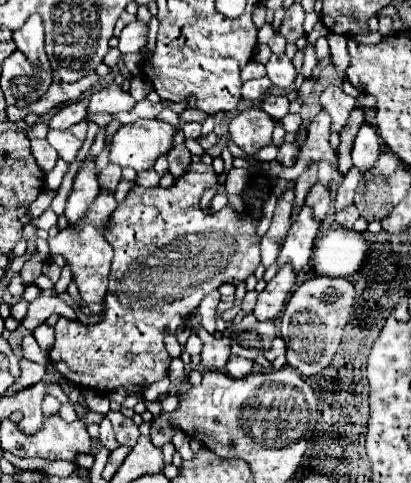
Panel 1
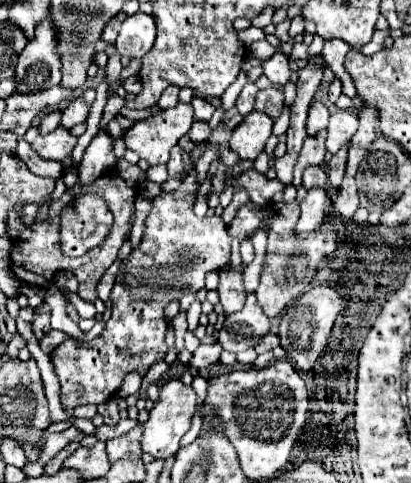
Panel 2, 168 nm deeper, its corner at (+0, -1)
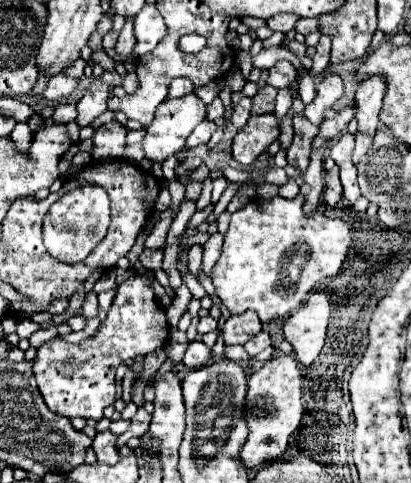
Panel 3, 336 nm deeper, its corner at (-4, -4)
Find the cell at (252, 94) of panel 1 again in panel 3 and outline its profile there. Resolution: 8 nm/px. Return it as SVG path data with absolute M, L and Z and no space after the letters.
M243 96L241 100L239 100L239 104L235 106L235 110L233 110L233 116L231 116L231 124L233 126L237 126L237 128L243 128L245 126L245 122L247 122L247 118L251 116L251 98L249 96Z

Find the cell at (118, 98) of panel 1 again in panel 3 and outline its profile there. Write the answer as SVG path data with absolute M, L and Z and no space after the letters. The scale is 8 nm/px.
M127 18L125 22L125 28L119 32L119 40L117 40L117 54L121 58L127 58L131 56L131 50L133 50L133 44L135 44L135 36L133 36L133 18Z

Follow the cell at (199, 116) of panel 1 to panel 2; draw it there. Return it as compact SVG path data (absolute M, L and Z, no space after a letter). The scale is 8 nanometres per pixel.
M195 97L195 99L191 101L191 105L195 107L195 119L201 119L201 121L209 121L211 115L213 115L213 111L215 111L215 107L209 105L209 103L207 103L205 99L201 99L201 97Z

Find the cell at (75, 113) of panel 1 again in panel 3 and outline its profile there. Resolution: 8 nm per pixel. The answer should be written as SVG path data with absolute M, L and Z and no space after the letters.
M105 72L91 88L89 92L77 102L77 124L79 126L89 126L99 114L103 114L107 110L107 88L117 82L117 86L121 84L121 76L113 74L113 72Z

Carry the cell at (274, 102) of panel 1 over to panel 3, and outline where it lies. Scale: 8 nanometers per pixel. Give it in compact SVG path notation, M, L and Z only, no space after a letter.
M271 86L261 88L261 90L253 96L251 114L253 114L253 116L271 114L271 112L273 112L273 106L275 106L275 96L277 96L277 88L271 88Z

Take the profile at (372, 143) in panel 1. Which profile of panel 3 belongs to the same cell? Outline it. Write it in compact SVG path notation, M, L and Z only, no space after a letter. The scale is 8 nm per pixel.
M371 76L369 80L359 84L359 88L357 88L359 132L371 134L371 136L377 132L383 92L385 92L385 82L379 76Z

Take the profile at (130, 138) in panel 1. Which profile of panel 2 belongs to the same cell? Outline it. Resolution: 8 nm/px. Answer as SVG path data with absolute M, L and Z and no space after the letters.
M177 103L171 109L159 109L151 117L137 121L125 133L127 149L133 149L149 165L167 163L169 151L193 125L193 105Z

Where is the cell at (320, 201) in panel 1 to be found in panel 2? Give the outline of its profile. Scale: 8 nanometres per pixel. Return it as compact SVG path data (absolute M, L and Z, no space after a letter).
M309 167L303 171L303 187L325 187L327 185L327 173L323 167Z

